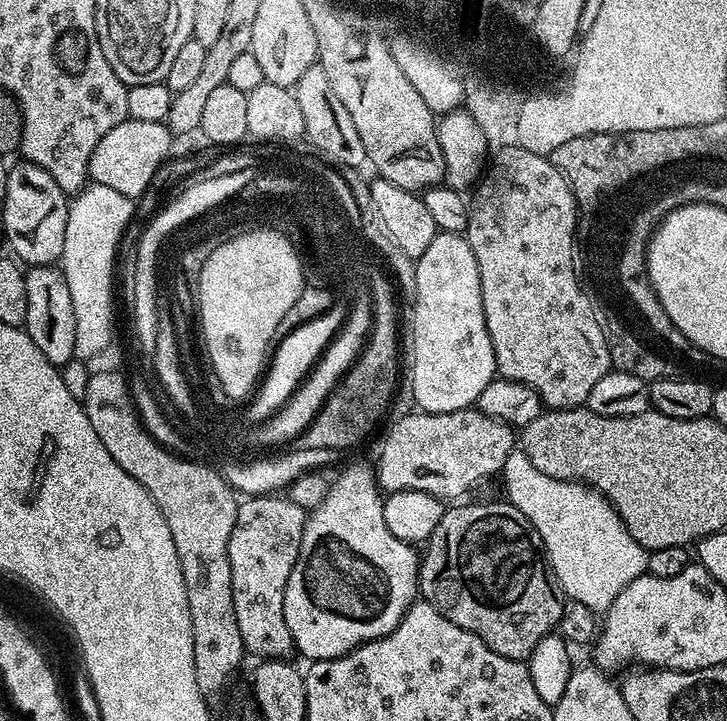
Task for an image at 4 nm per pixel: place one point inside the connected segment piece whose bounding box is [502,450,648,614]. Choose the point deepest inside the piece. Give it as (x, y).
(590, 554)

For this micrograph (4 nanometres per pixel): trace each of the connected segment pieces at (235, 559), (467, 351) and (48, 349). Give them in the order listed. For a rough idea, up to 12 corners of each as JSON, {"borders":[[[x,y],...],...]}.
{"borders":[[[284,494],[236,506],[228,539],[245,653],[288,660],[286,582],[308,512]],[[474,250],[415,261],[412,396],[471,408],[498,376]],[[29,267],[28,336],[46,362],[76,356],[74,298],[59,267]]]}

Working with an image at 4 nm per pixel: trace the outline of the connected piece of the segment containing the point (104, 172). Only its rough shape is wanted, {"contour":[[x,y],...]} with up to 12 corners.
{"contour":[[164,122],[114,126],[88,175],[139,198],[173,155]]}

